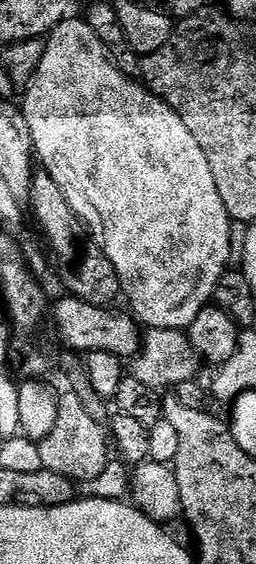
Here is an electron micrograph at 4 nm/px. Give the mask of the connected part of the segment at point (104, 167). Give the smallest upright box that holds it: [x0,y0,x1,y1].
[23,18,231,330]

